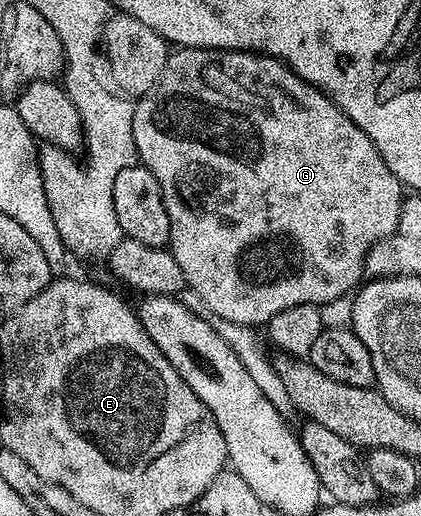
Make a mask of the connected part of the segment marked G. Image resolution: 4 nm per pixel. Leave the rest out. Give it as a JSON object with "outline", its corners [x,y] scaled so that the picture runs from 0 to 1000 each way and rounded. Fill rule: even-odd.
{"outline":[[[418,93],[399,109],[392,138],[378,147],[368,171],[352,186],[328,190],[318,207],[321,295],[335,318],[378,349],[406,434],[401,481],[411,502],[420,502],[420,517],[430,517],[442,558],[473,574],[475,587],[494,599],[489,605],[504,616],[523,614],[539,630],[625,634],[648,618],[648,610],[658,610],[658,603],[677,603],[677,595],[767,593],[822,578],[865,543],[872,490],[888,473],[943,444],[957,419],[962,360],[948,353],[943,339],[933,339],[933,331],[924,331],[924,324],[914,324],[914,308],[905,308],[876,262],[867,262],[867,254],[857,254],[857,246],[848,246],[848,238],[838,238],[838,231],[829,231],[829,223],[805,213],[767,178],[743,171],[732,157],[717,157],[656,110],[582,103],[565,95]]]}

